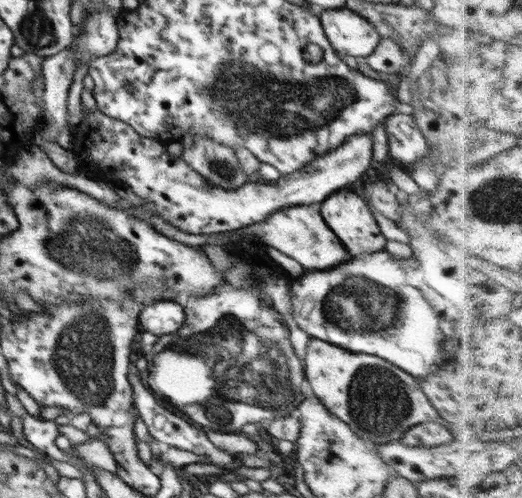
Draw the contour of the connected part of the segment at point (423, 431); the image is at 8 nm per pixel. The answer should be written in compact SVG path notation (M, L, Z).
M427 422L411 425L399 441L407 446L436 447L455 439L447 427L438 422Z

